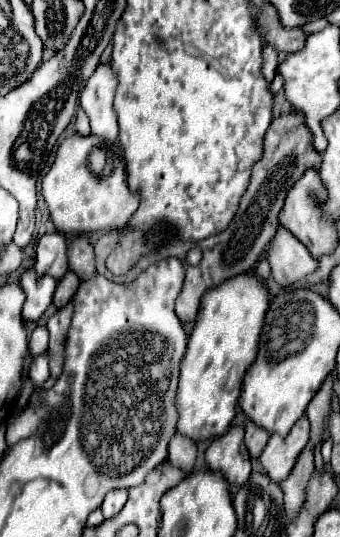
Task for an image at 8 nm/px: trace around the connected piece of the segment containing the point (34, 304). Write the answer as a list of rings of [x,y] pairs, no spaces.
[[[24,272],[20,286],[26,294],[26,302],[24,302],[24,310],[22,310],[22,320],[28,322],[38,322],[42,318],[42,314],[46,312],[46,308],[52,304],[52,294],[56,290],[56,280],[50,280],[48,276],[42,276],[42,280],[38,280],[38,276],[34,276],[34,272]]]

